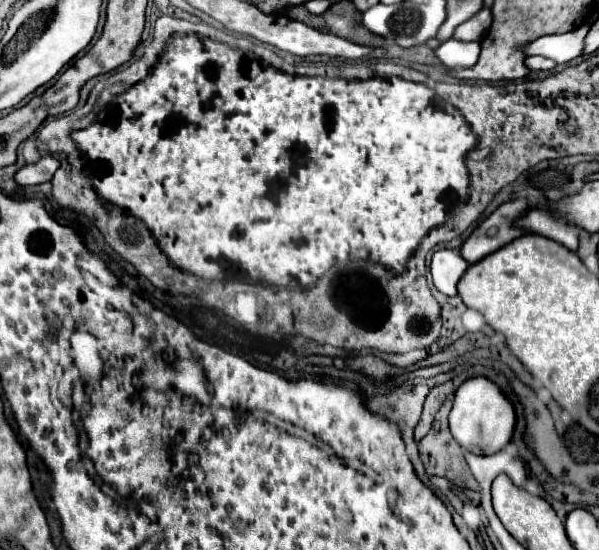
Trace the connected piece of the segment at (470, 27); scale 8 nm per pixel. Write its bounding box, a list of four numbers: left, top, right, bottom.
[454,8,492,42]

